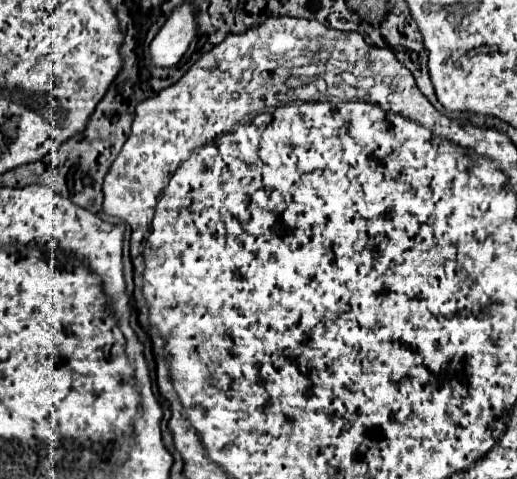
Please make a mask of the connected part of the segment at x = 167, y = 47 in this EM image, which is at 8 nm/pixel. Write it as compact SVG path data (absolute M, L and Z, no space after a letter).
M189 4L179 6L173 10L171 18L163 24L163 28L157 32L149 46L151 62L155 66L173 66L181 60L181 56L187 52L191 40L195 38L195 16L193 8Z

